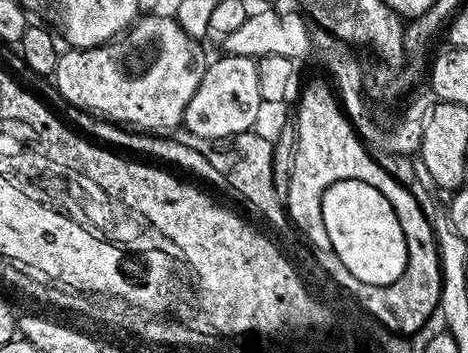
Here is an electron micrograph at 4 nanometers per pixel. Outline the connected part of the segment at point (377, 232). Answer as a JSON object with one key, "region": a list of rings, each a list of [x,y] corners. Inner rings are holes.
{"region":[[[339,181],[322,195],[322,223],[326,223],[326,235],[330,235],[331,252],[340,261],[343,272],[352,276],[353,282],[361,281],[367,285],[389,285],[402,275],[406,267],[406,240],[403,239],[402,227],[398,215],[385,195],[368,182]]]}

